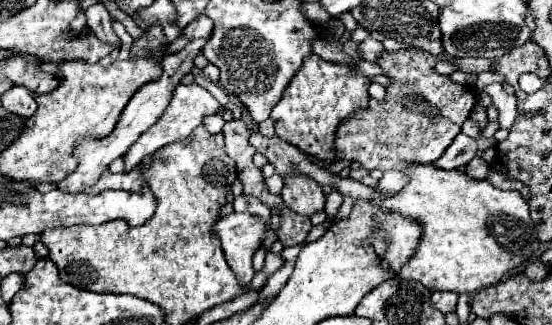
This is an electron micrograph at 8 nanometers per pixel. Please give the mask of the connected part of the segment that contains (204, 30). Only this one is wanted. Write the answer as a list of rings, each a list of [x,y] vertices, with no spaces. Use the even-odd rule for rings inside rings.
[[[199,16],[199,18],[195,18],[191,24],[187,24],[183,28],[183,36],[189,38],[191,42],[201,40],[201,38],[205,40],[205,38],[209,38],[211,30],[213,30],[213,22],[209,22],[209,18],[205,18],[205,16]]]

